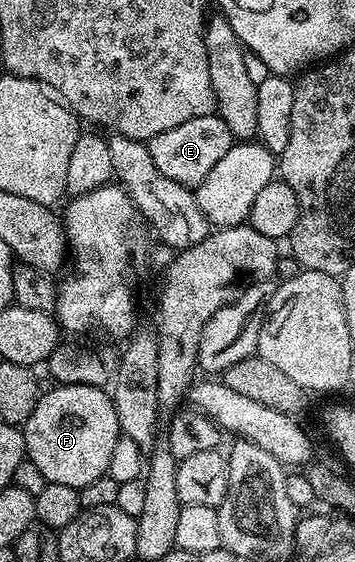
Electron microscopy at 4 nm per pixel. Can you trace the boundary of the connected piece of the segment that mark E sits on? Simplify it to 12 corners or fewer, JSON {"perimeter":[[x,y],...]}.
{"perimeter":[[218,113],[149,141],[165,177],[203,183],[232,145]]}

